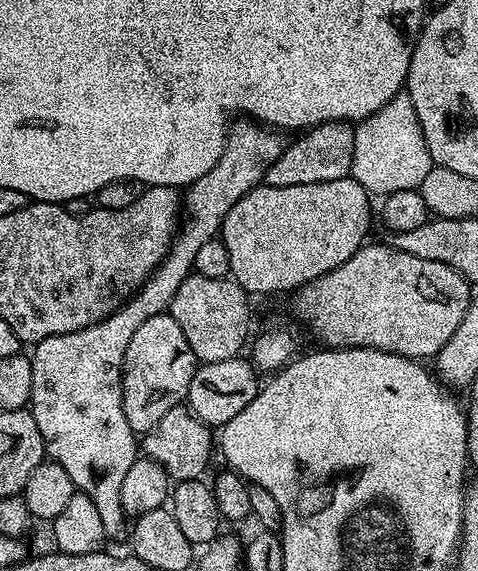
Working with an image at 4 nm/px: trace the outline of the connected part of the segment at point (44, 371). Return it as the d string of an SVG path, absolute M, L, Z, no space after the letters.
M259 123L243 124L247 125L230 130L227 148L224 149L221 159L217 159L217 163L213 163L213 167L209 167L209 171L186 190L181 201L181 224L167 258L159 264L151 278L104 321L98 321L97 324L76 333L45 339L36 344L35 353L30 354L33 387L29 408L33 419L37 419L37 427L43 436L43 448L49 454L50 460L65 467L76 490L93 499L93 507L97 507L101 527L105 527L108 539L121 536L123 528L124 533L128 528L129 518L121 507L121 483L125 483L125 474L137 460L137 434L129 427L123 406L123 360L129 347L129 339L133 339L133 331L137 331L137 327L141 327L145 319L164 312L170 306L173 295L177 295L177 287L181 287L181 283L185 283L185 279L192 276L198 249L205 243L216 240L217 234L223 228L223 216L231 210L233 203L237 203L237 199L244 197L250 189L264 184L269 167L277 163L285 148L285 141L279 138L282 136L278 132Z

